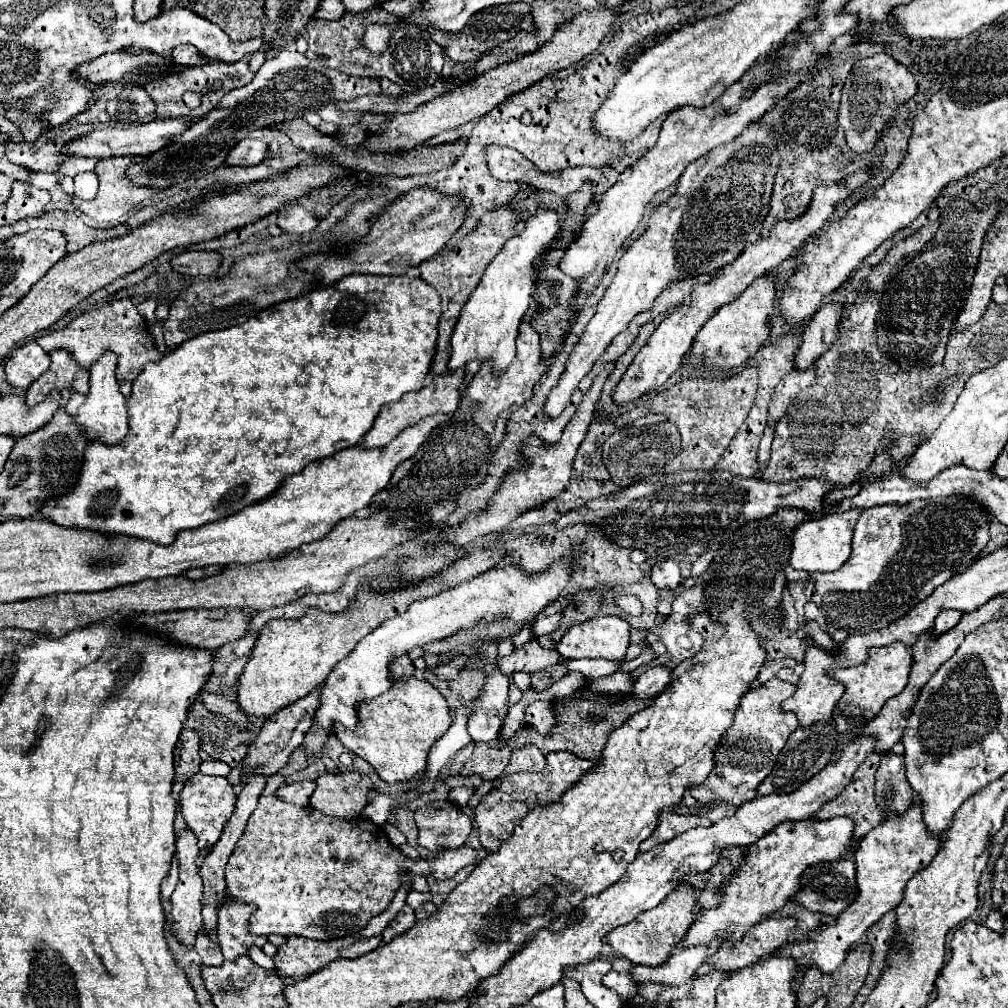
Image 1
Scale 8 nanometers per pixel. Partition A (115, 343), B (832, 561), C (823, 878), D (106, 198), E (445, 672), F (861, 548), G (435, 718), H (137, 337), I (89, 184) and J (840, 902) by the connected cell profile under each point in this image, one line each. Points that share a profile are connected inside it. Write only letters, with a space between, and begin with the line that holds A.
A H
B
C J
D
E
F
G
I

